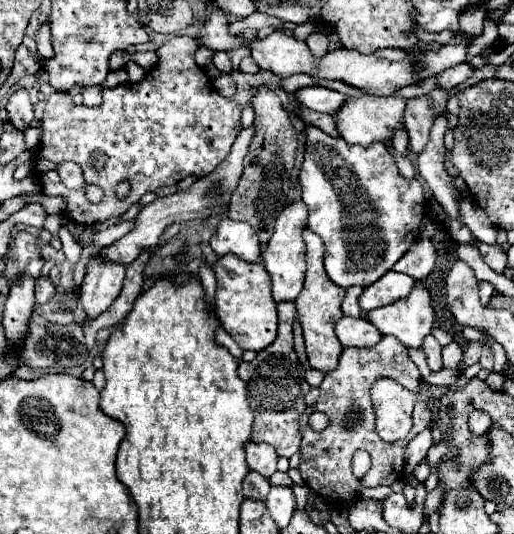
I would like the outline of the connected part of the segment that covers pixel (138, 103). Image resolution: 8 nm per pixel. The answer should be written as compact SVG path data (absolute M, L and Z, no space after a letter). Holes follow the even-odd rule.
M173 37L163 47L157 49L159 63L139 81L139 83L125 83L115 89L103 91L103 101L97 107L73 105L71 95L67 93L51 93L45 101L45 117L43 117L43 139L37 149L37 157L45 157L53 163L75 161L87 185L99 185L103 189L103 199L99 203L91 203L85 195L85 189L67 189L57 171L47 171L37 177L39 187L45 195L63 195L67 203L67 217L91 225L97 221L107 221L111 217L123 215L133 203L137 203L145 193L155 191L161 185L177 185L187 175L205 177L209 175L227 155L229 149L241 131L241 107L235 101L221 97L211 79L207 77L205 69L195 63L197 41L191 37ZM127 179L131 183L131 193L125 199L117 199L113 193L119 181Z

